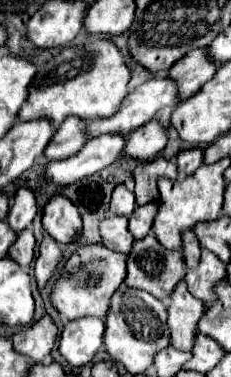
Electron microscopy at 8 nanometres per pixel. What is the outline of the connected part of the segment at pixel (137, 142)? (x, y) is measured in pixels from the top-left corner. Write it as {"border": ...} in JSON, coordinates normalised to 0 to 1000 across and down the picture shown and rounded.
{"border":[[[641,321],[632,332],[580,342],[545,363],[545,385],[528,411],[589,427],[649,427],[675,416],[727,374],[727,342],[693,321]]]}

